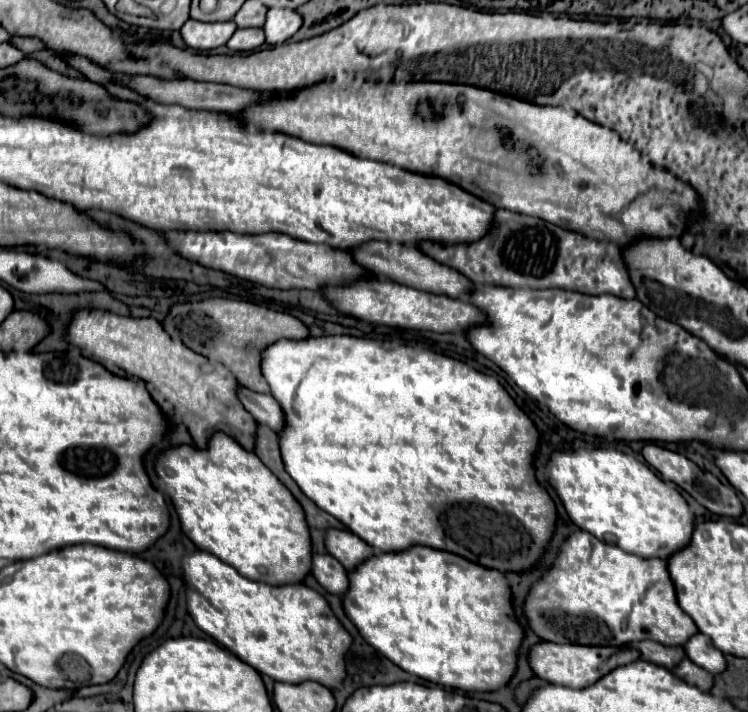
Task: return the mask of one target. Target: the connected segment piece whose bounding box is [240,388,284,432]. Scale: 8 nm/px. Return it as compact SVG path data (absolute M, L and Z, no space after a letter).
M240 388L240 400L260 424L270 426L274 432L284 430L284 410L280 404L276 404L276 398L270 394L258 394L248 388Z

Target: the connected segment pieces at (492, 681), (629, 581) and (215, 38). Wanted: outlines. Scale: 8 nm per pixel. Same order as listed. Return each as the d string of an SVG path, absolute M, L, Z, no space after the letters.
M412 546L404 552L376 554L370 560L366 560L364 564L360 564L360 568L352 570L348 574L348 578L350 578L350 588L342 598L348 618L356 624L356 628L360 630L360 634L364 636L364 640L368 644L372 644L380 654L384 654L388 660L392 660L396 666L400 666L408 674L414 674L414 676L418 676L422 680L428 680L432 684L440 684L440 686L448 686L448 688L456 688L456 690L464 690L464 692L498 692L516 674L520 644L524 640L524 628L520 626L520 622L514 614L512 602L510 602L510 598L512 598L510 584L508 584L508 580L504 578L502 572L492 570L492 568L484 568L484 566L474 564L470 560L464 560L458 554L452 554L452 552L434 550L434 548L426 548L426 546Z
M574 532L564 542L552 570L536 582L526 598L524 614L530 628L548 642L558 644L586 644L586 646L624 646L640 640L656 640L660 644L684 646L690 636L698 632L694 620L678 608L676 590L666 566L660 558L642 558L624 552L618 546L600 542L588 532Z
M188 20L182 26L184 42L194 50L214 50L226 44L236 32L236 22L198 22Z

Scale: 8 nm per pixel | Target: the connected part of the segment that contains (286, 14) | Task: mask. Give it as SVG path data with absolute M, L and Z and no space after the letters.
M272 8L268 10L268 18L264 24L266 42L272 46L284 44L288 38L292 38L298 32L300 26L302 26L302 16L296 10Z

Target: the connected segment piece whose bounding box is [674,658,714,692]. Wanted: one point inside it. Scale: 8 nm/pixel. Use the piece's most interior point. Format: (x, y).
(688, 671)

